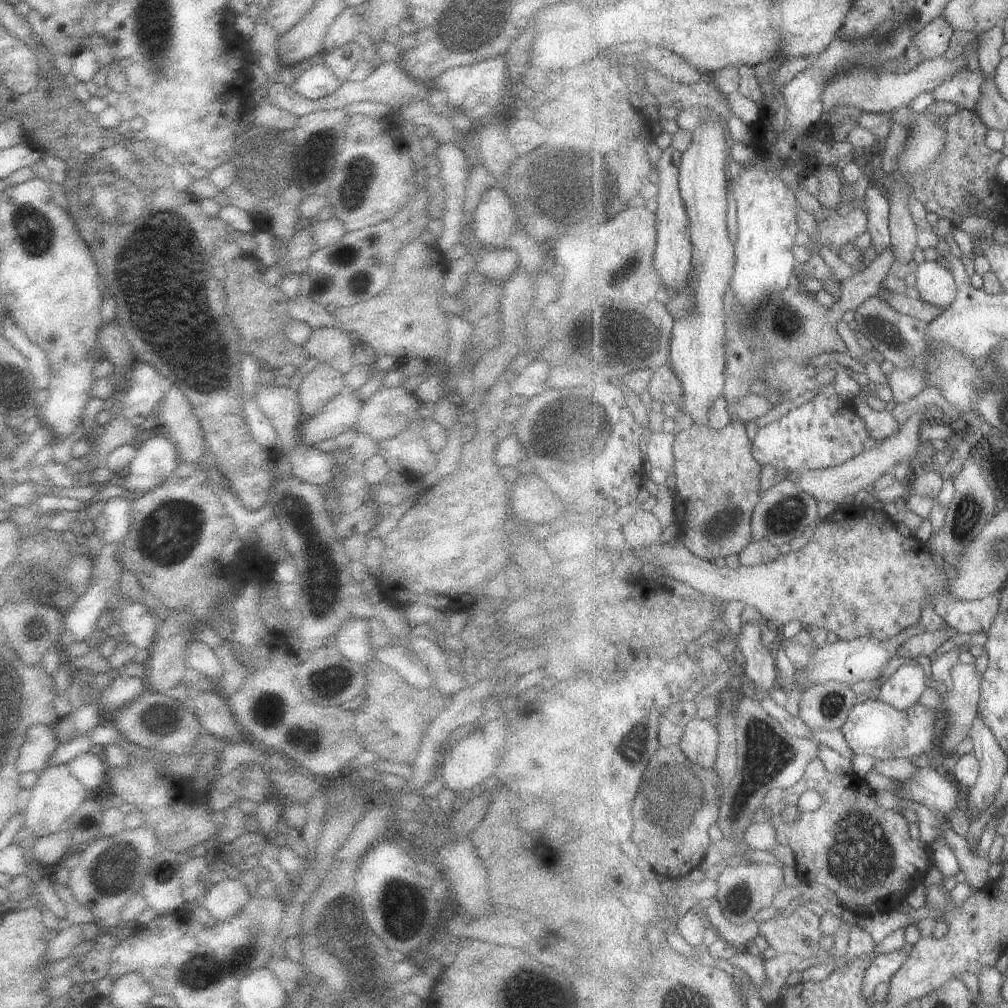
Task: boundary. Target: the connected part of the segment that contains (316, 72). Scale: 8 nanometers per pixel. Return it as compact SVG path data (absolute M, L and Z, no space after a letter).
M319 63L308 67L296 79L293 87L300 96L310 100L320 100L334 94L341 84L333 72L330 72L326 63Z

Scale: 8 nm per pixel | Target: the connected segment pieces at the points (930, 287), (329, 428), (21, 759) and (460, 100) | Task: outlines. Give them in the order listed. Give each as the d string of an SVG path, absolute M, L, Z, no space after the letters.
M928 261L919 266L916 276L922 300L946 310L959 298L959 284L950 267Z
M358 392L339 394L324 406L324 410L314 416L308 424L302 424L300 441L305 445L316 446L326 439L342 440L342 432L356 426L358 414L364 402L358 398Z
M36 724L28 730L23 740L16 766L19 774L24 776L31 771L42 771L58 750L58 740L54 728L46 724Z
M506 56L489 58L486 62L478 62L472 66L452 67L437 78L438 80L434 80L432 83L433 86L436 84L446 94L452 110L461 110L464 116L470 118L471 121L488 117L499 111L500 106L505 104L505 99L509 95L506 92L508 90Z

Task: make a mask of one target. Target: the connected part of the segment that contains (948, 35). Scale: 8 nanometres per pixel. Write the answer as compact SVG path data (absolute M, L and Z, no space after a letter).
M944 16L928 24L915 36L923 60L946 54L951 49L954 34L956 34L956 28Z

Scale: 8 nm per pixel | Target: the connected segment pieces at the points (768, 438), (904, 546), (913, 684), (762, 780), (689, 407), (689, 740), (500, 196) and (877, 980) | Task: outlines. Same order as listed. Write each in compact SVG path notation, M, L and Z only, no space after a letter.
M834 382L819 386L814 398L806 400L804 404L798 403L787 415L759 430L759 435L753 439L755 457L763 465L788 471L824 470L846 464L878 446L867 421L858 414L857 405L855 400L839 396Z
M853 502L846 503L820 522L814 537L805 547L784 554L766 565L741 565L736 570L728 565L718 566L714 561L706 560L692 552L679 538L673 545L669 542L654 544L652 550L648 550L644 562L665 568L666 574L707 596L713 596L725 603L739 600L745 605L753 606L764 619L776 622L780 629L789 622L800 620L804 628L807 624L810 627L822 627L847 641L868 636L876 636L880 640L894 638L914 624L919 624L924 614L924 606L928 602L934 604L934 610L944 617L950 627L957 628L961 633L988 634L999 618L1003 602L1001 593L973 601L956 598L950 592L950 582L946 574L940 570L940 565L934 562L927 542L922 542L914 534L904 536L898 530L897 520L884 509L873 508L868 504L856 506Z
M921 664L902 665L880 687L880 698L900 710L916 706L928 690L928 678Z
M747 694L736 706L736 716L740 772L732 782L728 794L721 798L719 828L725 838L742 843L746 830L758 821L756 815L763 810L766 796L772 790L796 786L804 778L810 763L820 756L820 748L824 744L816 739L810 740L790 734L782 723L762 706L762 701L751 694Z
M708 118L706 120L706 124L702 124L698 130L694 132L694 142L692 142L692 146L683 153L683 164L681 167L681 191L683 192L684 202L686 202L688 207L688 214L691 216L691 231L692 238L695 244L695 255L693 258L694 263L694 272L691 276L691 287L694 288L694 306L692 306L692 312L688 314L688 316L684 316L684 318L680 318L680 320L676 320L673 339L672 339L672 366L674 366L674 370L676 370L676 374L680 376L680 380L682 380L682 384L684 386L684 399L683 410L685 416L688 418L687 423L693 423L698 426L708 426L710 424L710 412L712 412L712 406L718 402L718 398L722 398L725 396L725 391L727 388L727 374L728 374L728 312L727 312L727 294L728 291L731 290L731 284L733 283L733 279L735 278L735 272L737 264L739 263L739 254L737 252L737 244L732 240L730 240L729 232L728 232L728 187L731 187L730 176L728 173L728 166L731 162L731 140L729 133L729 124L728 122L723 120L712 120L712 118Z
M694 719L680 743L694 765L705 769L715 768L722 744L722 734L715 720Z
M497 184L481 196L474 212L474 226L477 239L484 246L508 248L516 224L510 202L509 196Z
M902 949L879 954L867 972L867 978L864 982L864 996L869 1001L874 1001L876 989L882 983L891 982L908 959L908 952Z

